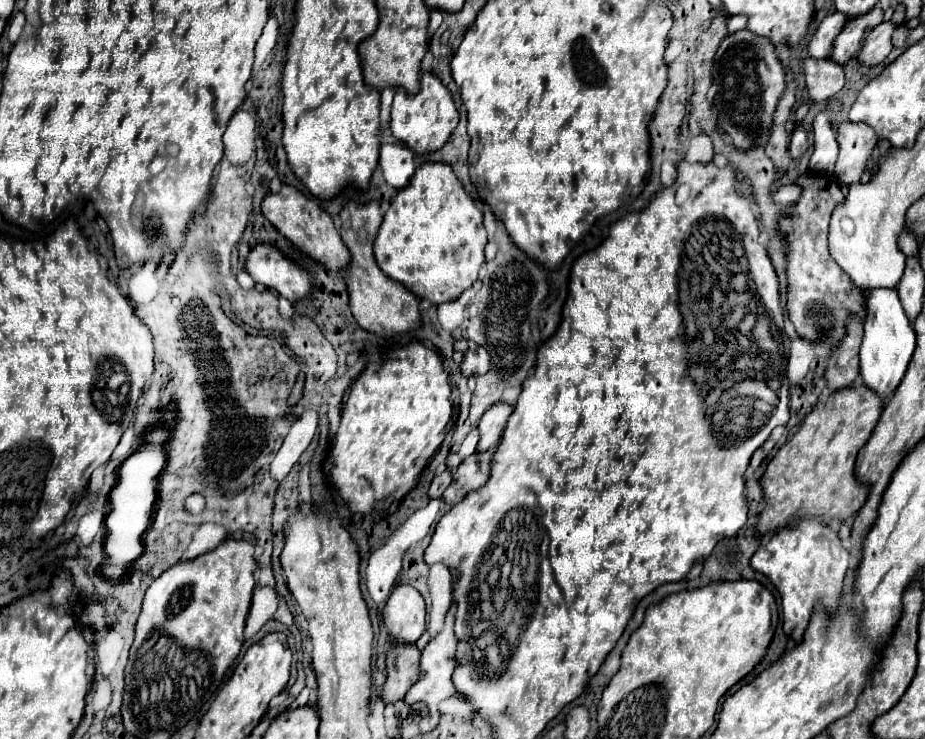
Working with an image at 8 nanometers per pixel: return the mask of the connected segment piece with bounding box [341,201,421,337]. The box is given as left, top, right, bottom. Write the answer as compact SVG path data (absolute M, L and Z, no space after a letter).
M371 201L369 205L349 205L349 213L341 213L343 229L341 237L347 249L351 251L351 265L345 271L347 291L349 291L349 303L355 321L369 333L375 333L379 337L393 337L397 333L413 331L421 327L421 313L419 313L419 299L401 283L387 277L375 257L373 257L373 241L379 233L381 225L381 209L377 201Z

